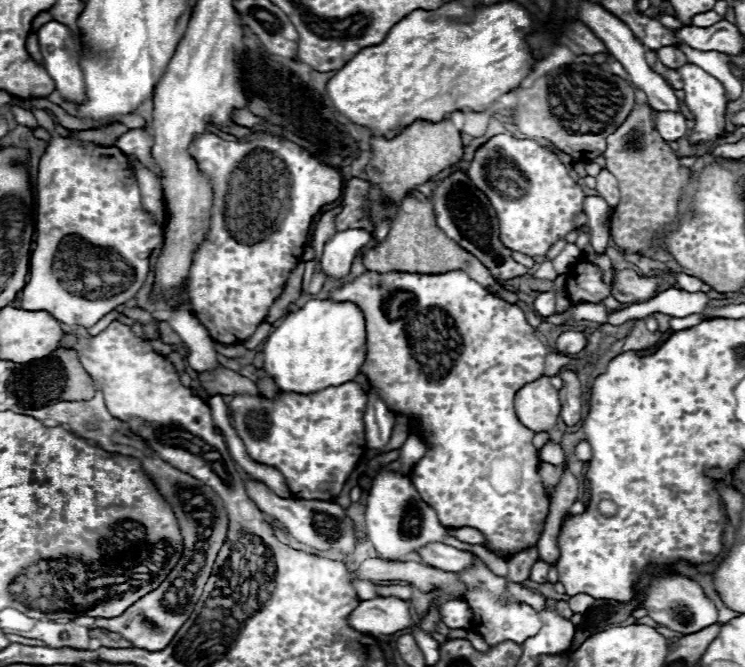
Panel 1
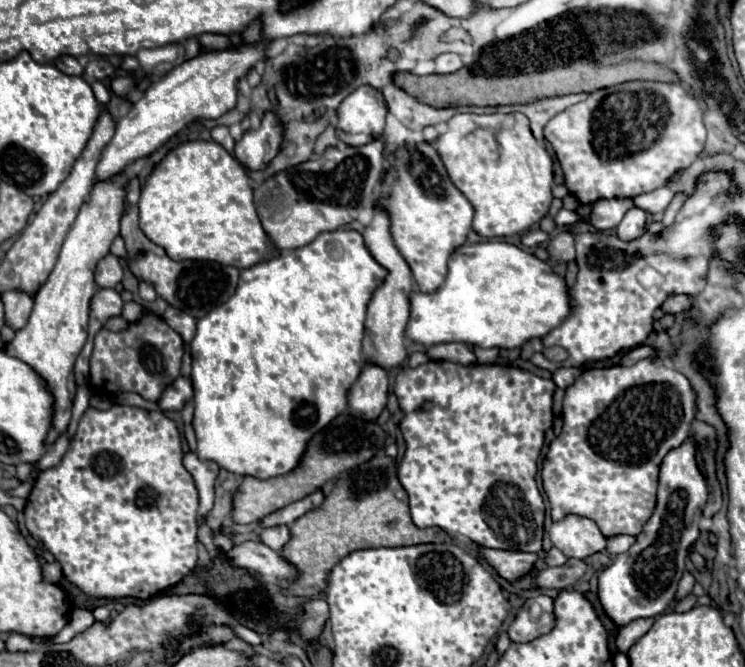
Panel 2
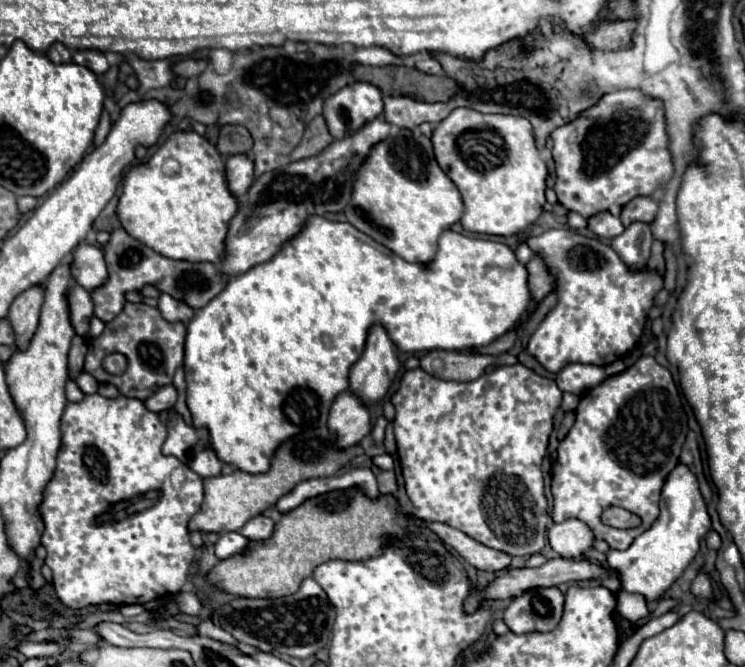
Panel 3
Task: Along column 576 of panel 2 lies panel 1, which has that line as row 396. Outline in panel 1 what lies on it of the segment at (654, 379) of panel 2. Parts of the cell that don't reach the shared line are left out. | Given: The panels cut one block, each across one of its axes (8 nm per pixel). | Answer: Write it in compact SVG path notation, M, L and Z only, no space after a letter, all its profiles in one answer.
M450 270L450 272L444 272L444 274L400 274L400 272L376 274L376 272L364 272L356 280L334 288L330 292L330 298L338 300L338 302L350 300L350 302L360 306L360 310L364 312L366 330L368 330L368 342L366 342L368 354L366 354L366 362L362 364L360 372L370 380L376 394L380 394L380 398L384 398L388 410L392 410L394 414L404 414L410 422L418 420L418 424L420 424L420 434L422 434L420 438L428 446L428 452L424 454L424 458L420 458L420 462L414 464L414 468L410 472L410 480L416 486L420 498L424 498L424 502L428 502L428 506L432 506L436 510L440 524L452 526L452 528L470 526L470 528L480 530L486 538L486 542L482 546L488 548L490 552L494 552L500 558L512 558L512 554L522 552L530 546L536 546L536 542L538 542L538 538L544 530L544 522L546 522L548 508L550 508L550 498L548 498L544 484L540 480L540 474L538 474L540 454L538 454L538 448L532 444L534 432L528 430L518 420L516 410L514 410L514 396L520 390L520 386L534 382L536 378L542 376L544 356L548 354L548 348L534 336L534 328L526 322L522 308L516 306L516 304L508 304L502 298L496 298L486 288L482 288L478 282L468 278L468 274L464 274L462 270Z

